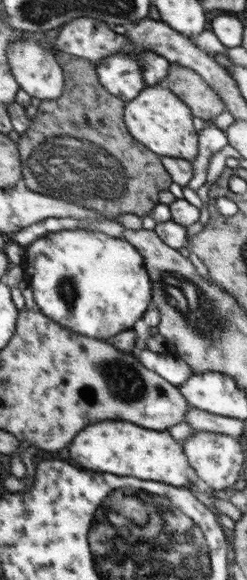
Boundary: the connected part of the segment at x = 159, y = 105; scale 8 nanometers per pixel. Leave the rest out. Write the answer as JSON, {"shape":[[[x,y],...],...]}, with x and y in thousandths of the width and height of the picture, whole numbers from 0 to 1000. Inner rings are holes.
{"shape":[[[668,143],[591,148],[538,172],[510,176],[498,209],[543,240],[644,269],[781,278],[806,266],[806,231],[781,216],[773,188]]]}

